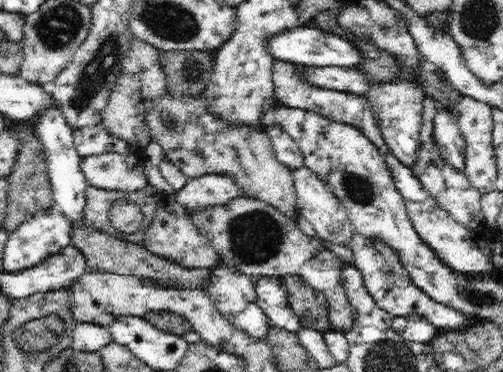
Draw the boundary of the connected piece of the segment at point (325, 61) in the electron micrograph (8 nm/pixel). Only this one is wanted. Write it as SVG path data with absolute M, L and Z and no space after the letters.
M295 26L273 34L267 41L267 48L274 59L288 61L303 66L358 67L362 60L361 52L342 36L323 31L319 28Z

